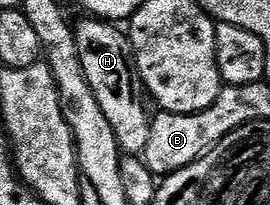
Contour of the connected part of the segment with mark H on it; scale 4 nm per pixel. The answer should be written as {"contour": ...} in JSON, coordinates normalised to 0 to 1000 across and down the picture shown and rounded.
{"contour":[[[315,83],[315,98],[281,107],[270,166],[278,210],[293,229],[293,307],[307,307],[311,366],[322,376],[326,415],[367,502],[370,532],[389,556],[396,590],[411,605],[415,639],[444,698],[448,732],[470,756],[526,751],[544,707],[556,659],[556,566],[544,561],[537,493],[544,498],[533,415],[522,371],[511,366],[507,317],[496,307],[493,239],[481,224],[474,166],[415,107],[389,107],[370,88]]]}

